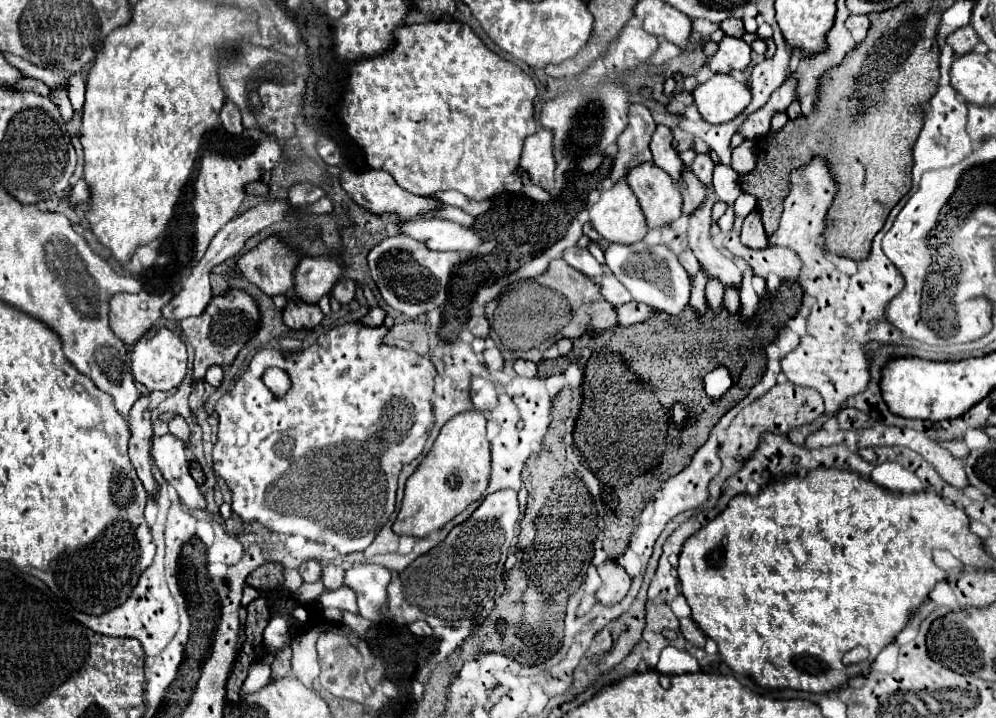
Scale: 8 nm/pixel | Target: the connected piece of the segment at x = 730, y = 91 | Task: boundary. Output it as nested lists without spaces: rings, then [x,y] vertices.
[[[715,74],[711,80],[699,84],[691,94],[701,118],[711,124],[733,120],[751,100],[749,86],[729,74]]]

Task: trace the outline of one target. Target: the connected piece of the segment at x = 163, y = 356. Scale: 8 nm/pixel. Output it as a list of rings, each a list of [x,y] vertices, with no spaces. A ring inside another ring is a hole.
[[[157,328],[155,338],[141,338],[131,354],[131,374],[135,382],[143,384],[149,392],[155,390],[173,390],[177,388],[187,372],[187,348],[181,338],[177,338],[171,330],[167,328]]]

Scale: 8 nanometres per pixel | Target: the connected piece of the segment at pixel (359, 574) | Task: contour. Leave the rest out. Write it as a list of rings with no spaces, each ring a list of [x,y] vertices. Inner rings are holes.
[[[379,564],[353,566],[345,572],[343,586],[355,592],[361,616],[373,622],[379,620],[379,612],[381,608],[385,608],[385,598],[387,598],[385,588],[391,576],[393,574],[385,566],[379,566]]]

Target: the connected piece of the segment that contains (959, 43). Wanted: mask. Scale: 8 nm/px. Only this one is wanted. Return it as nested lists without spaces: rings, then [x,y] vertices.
[[[963,26],[947,36],[947,44],[955,52],[955,56],[963,56],[963,54],[971,52],[977,42],[979,42],[979,36],[971,26]]]

